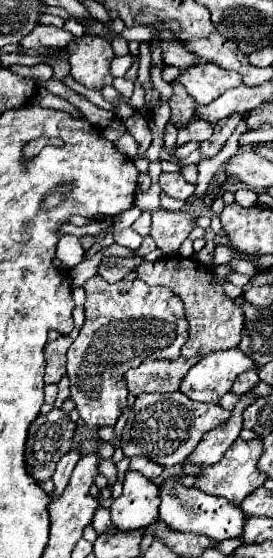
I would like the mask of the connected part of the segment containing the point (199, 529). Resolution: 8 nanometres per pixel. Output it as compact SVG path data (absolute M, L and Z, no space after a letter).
M167 481L165 485L159 487L161 495L161 505L159 505L159 519L167 523L171 529L173 527L189 527L193 533L203 533L215 541L223 539L233 539L241 535L241 525L245 523L245 515L237 505L231 505L223 497L213 497L207 495L195 487L185 487L175 481Z

